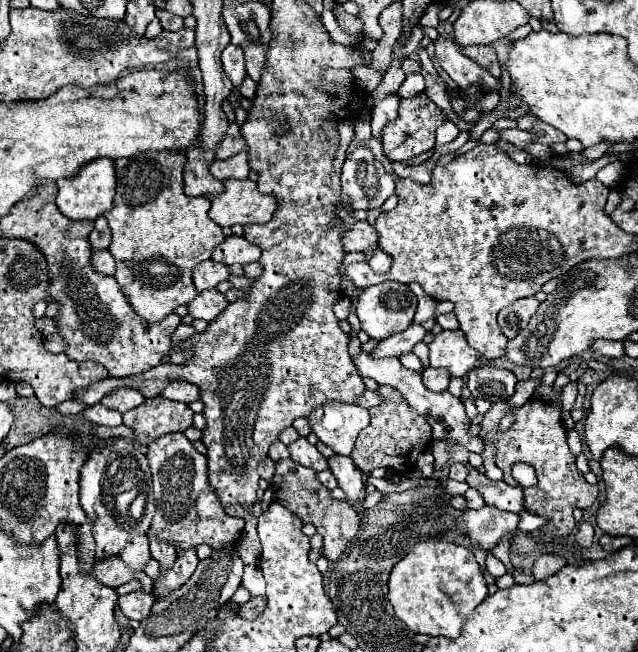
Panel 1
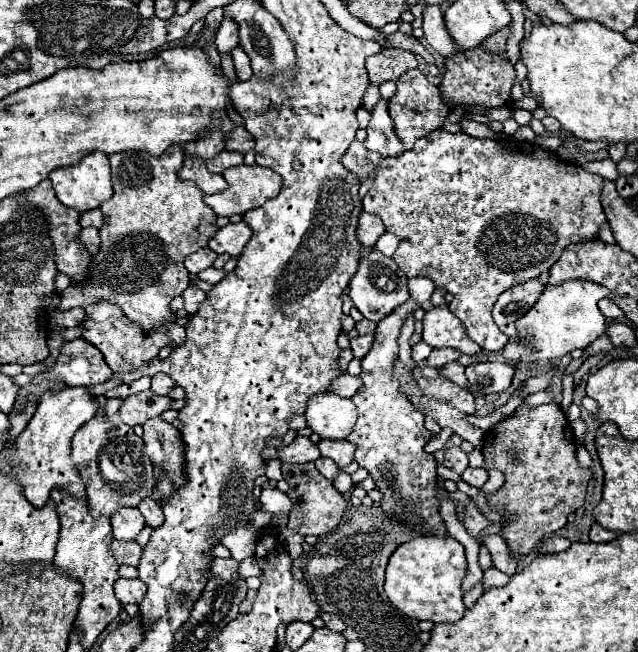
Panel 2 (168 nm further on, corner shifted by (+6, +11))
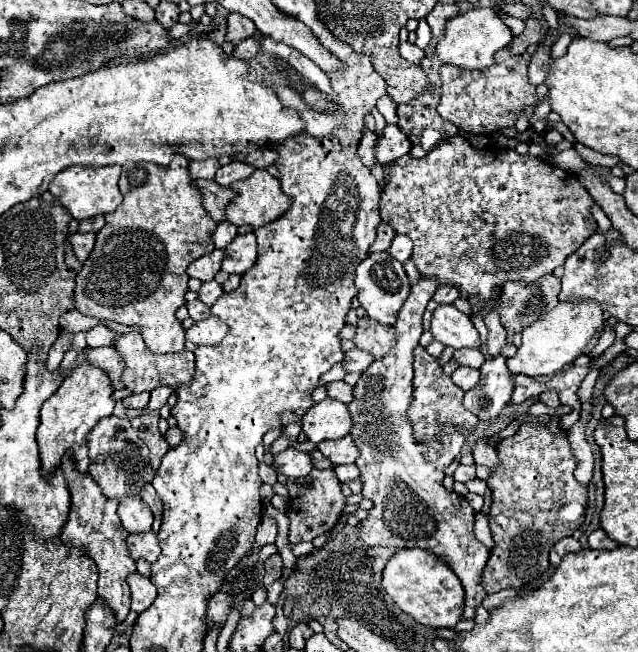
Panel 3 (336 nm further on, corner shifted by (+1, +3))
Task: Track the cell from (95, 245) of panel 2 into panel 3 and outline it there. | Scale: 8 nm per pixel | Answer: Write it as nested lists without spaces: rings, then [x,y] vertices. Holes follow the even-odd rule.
[[[77,232],[71,236],[71,244],[73,244],[73,252],[75,252],[77,260],[85,262],[89,258],[93,246],[95,246],[95,234],[93,232],[89,232],[89,234]]]

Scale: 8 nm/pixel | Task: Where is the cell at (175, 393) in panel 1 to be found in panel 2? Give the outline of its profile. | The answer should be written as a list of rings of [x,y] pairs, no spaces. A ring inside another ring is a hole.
[[[154,374],[154,376],[152,376],[152,386],[150,386],[150,390],[152,390],[154,394],[166,396],[174,386],[176,386],[176,384],[172,384],[172,378],[170,378],[170,376],[166,376],[166,374]]]

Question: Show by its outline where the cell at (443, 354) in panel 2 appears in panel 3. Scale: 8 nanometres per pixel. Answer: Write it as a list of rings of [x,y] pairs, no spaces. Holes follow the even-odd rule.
[[[463,348],[463,350],[455,350],[453,352],[453,360],[459,366],[471,366],[471,368],[481,368],[481,364],[485,362],[483,354],[479,350],[473,348]]]

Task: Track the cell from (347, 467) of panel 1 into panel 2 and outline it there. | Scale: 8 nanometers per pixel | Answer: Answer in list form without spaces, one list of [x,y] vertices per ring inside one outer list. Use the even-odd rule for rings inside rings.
[[[320,440],[318,442],[320,454],[332,458],[338,468],[344,468],[346,464],[350,464],[354,460],[354,444],[348,440]]]

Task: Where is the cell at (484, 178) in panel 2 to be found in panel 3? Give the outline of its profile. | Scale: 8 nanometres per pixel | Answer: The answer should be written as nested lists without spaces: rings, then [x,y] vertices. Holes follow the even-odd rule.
[[[449,136],[449,138],[443,138],[427,156],[423,158],[413,158],[411,154],[405,154],[401,156],[399,160],[395,160],[391,164],[391,174],[389,174],[389,180],[385,184],[385,188],[381,190],[381,200],[379,200],[379,212],[381,212],[381,220],[387,222],[389,226],[393,226],[393,230],[397,234],[405,234],[413,240],[413,254],[411,254],[411,260],[413,264],[417,266],[419,274],[423,278],[431,278],[431,280],[437,280],[439,286],[453,286],[459,290],[461,298],[467,300],[471,304],[471,316],[483,316],[483,322],[489,330],[487,334],[487,352],[491,356],[499,356],[503,346],[507,344],[507,330],[501,326],[499,322],[499,314],[497,314],[497,308],[499,308],[499,290],[505,282],[513,280],[513,282],[535,282],[539,280],[541,276],[545,274],[551,274],[557,266],[563,266],[565,258],[569,254],[573,254],[589,236],[591,232],[595,230],[597,232],[597,222],[595,218],[591,216],[591,206],[595,204],[595,200],[589,196],[587,188],[579,182],[577,174],[573,172],[563,172],[561,168],[557,166],[551,166],[547,164],[545,160],[537,158],[537,156],[531,156],[531,154],[517,154],[515,150],[503,150],[503,148],[473,148],[463,136]]]

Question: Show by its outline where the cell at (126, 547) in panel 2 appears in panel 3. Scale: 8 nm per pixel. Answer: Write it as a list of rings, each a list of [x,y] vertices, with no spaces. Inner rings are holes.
[[[147,532],[147,534],[131,534],[127,538],[127,550],[129,556],[137,562],[137,560],[145,560],[149,564],[153,564],[161,552],[159,542],[157,542],[157,534]]]

